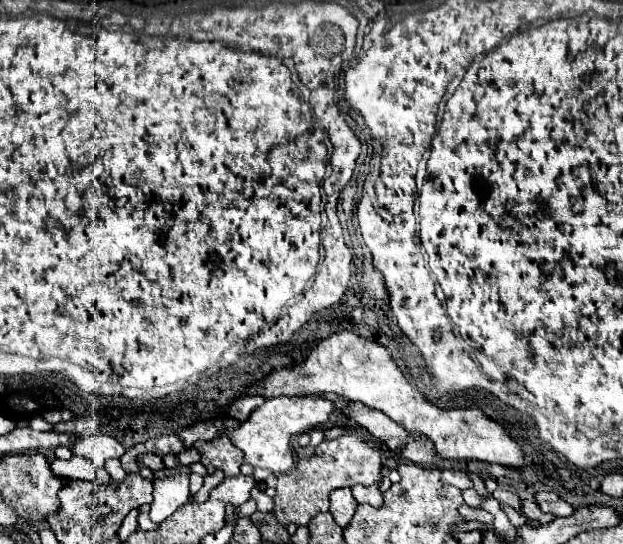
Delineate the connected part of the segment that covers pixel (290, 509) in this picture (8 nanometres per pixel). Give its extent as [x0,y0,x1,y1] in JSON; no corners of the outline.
[273,434,381,526]

